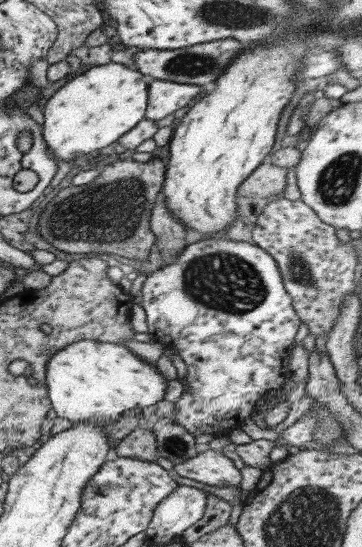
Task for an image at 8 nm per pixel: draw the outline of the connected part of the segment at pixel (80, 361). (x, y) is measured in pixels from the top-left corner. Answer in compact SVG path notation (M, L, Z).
M79 340L67 344L64 348L57 350L47 361L46 382L51 406L61 418L68 418L73 423L83 421L93 425L111 426L121 413L145 406L157 404L164 400L169 379L166 379L157 368L156 364L145 362L137 354L131 353L122 344L111 342L98 342L97 340Z

